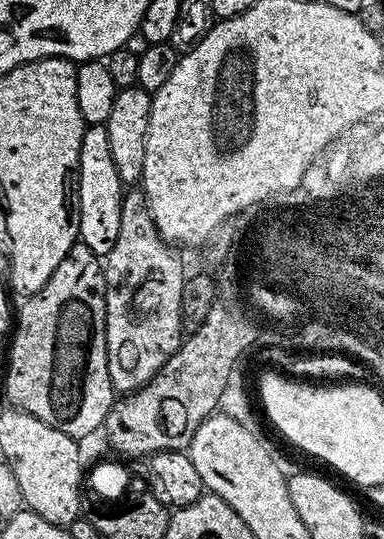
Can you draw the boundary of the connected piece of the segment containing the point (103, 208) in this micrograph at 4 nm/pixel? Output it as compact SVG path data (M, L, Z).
M89 124L84 127L79 159L79 240L94 256L106 258L121 234L121 202L125 185L113 166L113 150L109 150L106 124Z

